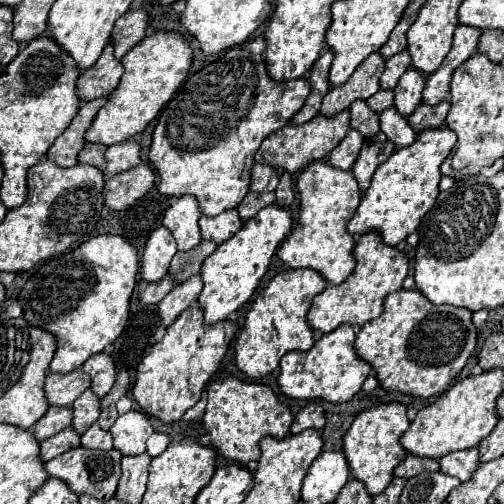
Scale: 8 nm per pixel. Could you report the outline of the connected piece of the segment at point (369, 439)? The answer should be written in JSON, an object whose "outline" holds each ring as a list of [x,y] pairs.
{"outline":[[[400,402],[380,404],[370,410],[360,412],[350,430],[344,434],[344,454],[350,464],[352,474],[366,484],[366,490],[376,496],[380,494],[394,478],[394,468],[408,456],[404,446],[400,444],[400,436],[410,428],[410,420],[406,416],[406,406]]]}

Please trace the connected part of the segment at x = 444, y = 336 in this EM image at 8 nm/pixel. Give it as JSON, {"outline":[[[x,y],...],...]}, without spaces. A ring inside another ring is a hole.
{"outline":[[[400,290],[392,292],[384,302],[384,312],[366,322],[354,342],[356,354],[370,362],[370,366],[376,370],[376,376],[380,380],[380,386],[394,392],[406,392],[420,398],[430,398],[436,394],[442,394],[450,388],[452,380],[460,374],[460,370],[470,360],[474,348],[476,348],[478,332],[472,322],[472,312],[468,308],[458,306],[434,306],[422,292],[418,290]]]}

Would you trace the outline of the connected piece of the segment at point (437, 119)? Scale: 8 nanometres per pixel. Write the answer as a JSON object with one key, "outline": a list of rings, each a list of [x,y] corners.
{"outline":[[[444,100],[440,104],[426,104],[422,102],[410,116],[408,116],[408,122],[410,126],[420,132],[420,130],[426,130],[426,128],[436,128],[436,126],[442,126],[444,120],[446,120],[446,114],[450,110],[450,102]]]}

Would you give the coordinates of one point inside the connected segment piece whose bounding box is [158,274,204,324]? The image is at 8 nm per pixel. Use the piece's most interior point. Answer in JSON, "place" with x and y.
{"place":[183,295]}

